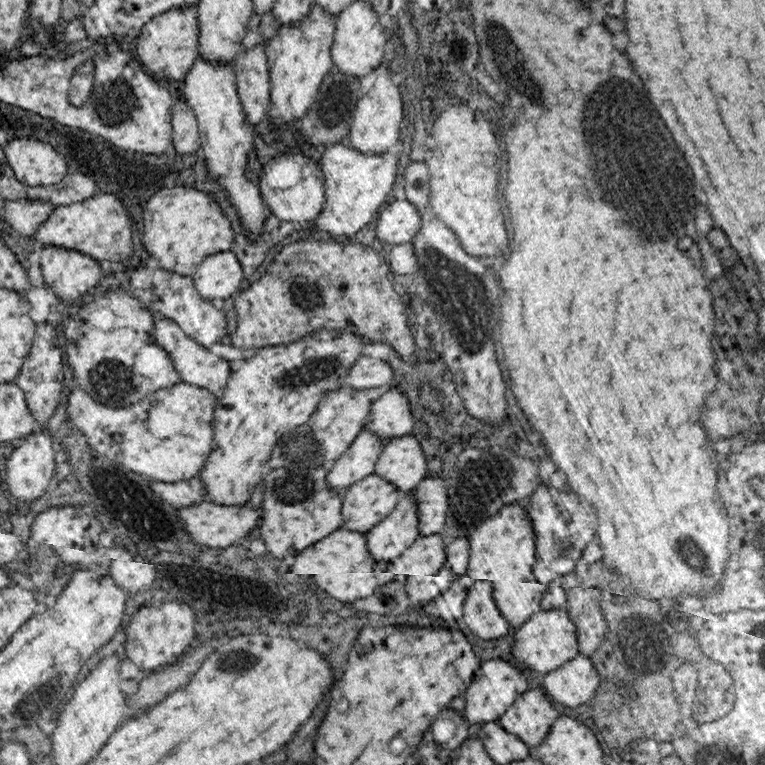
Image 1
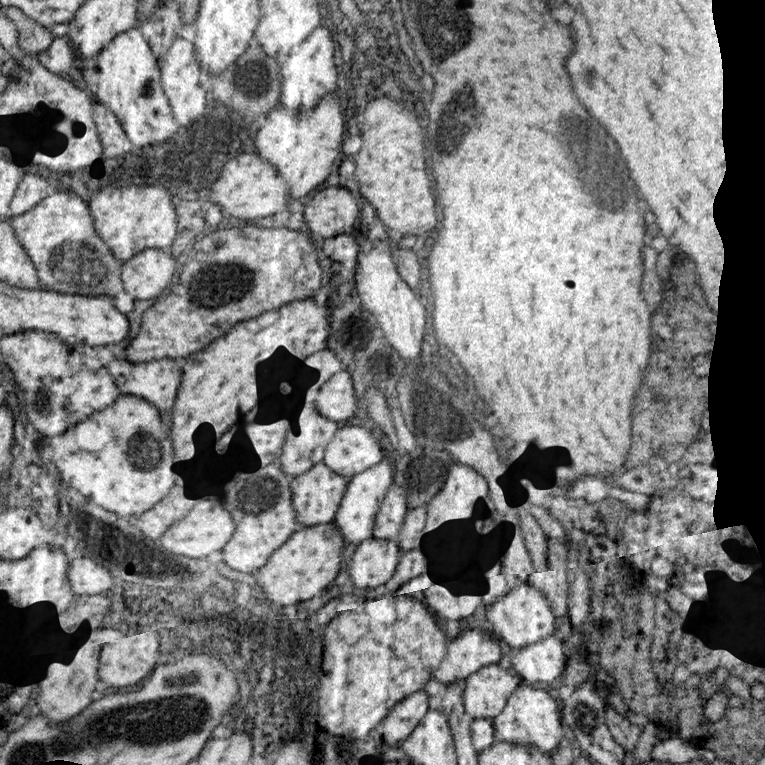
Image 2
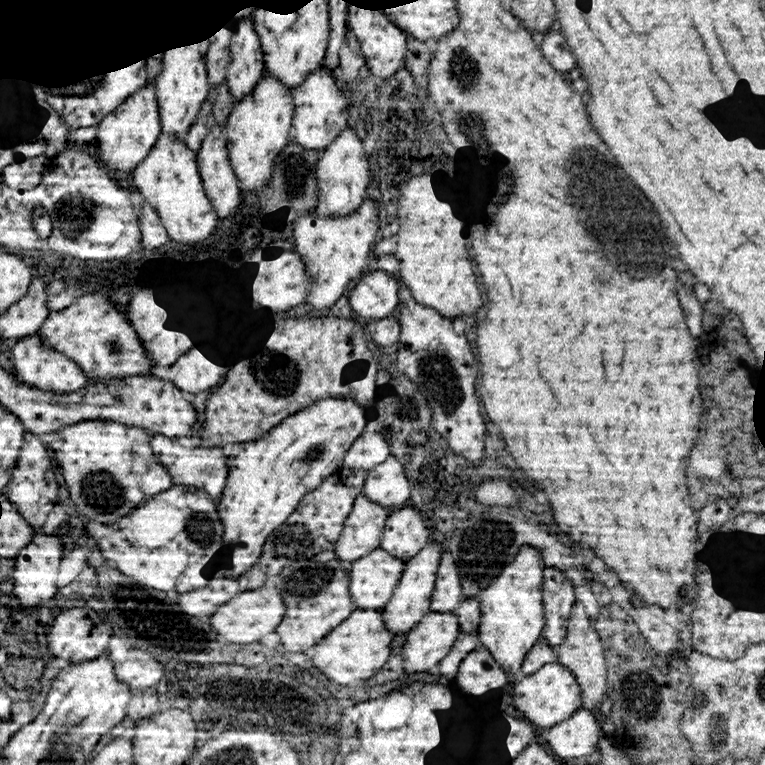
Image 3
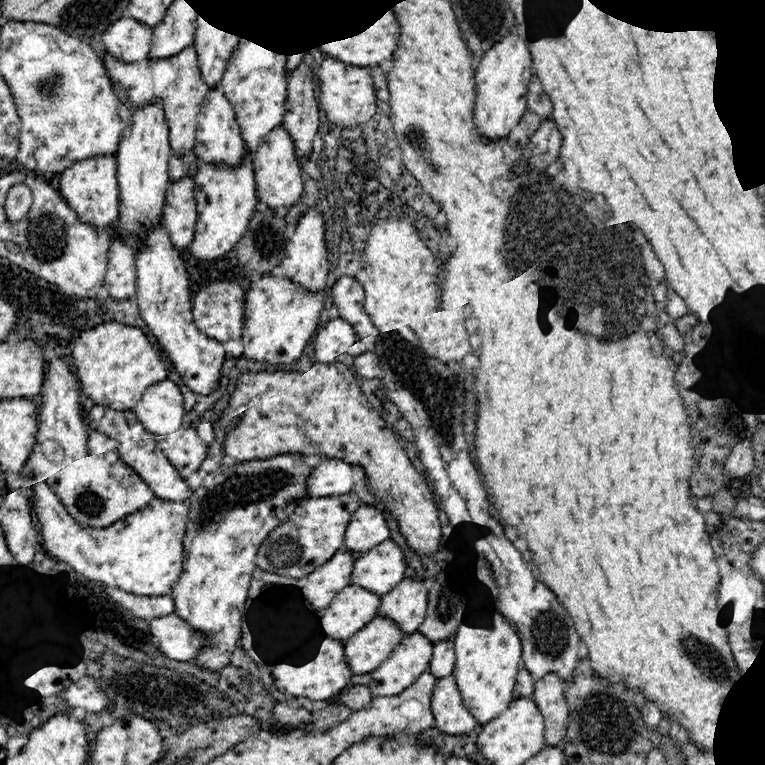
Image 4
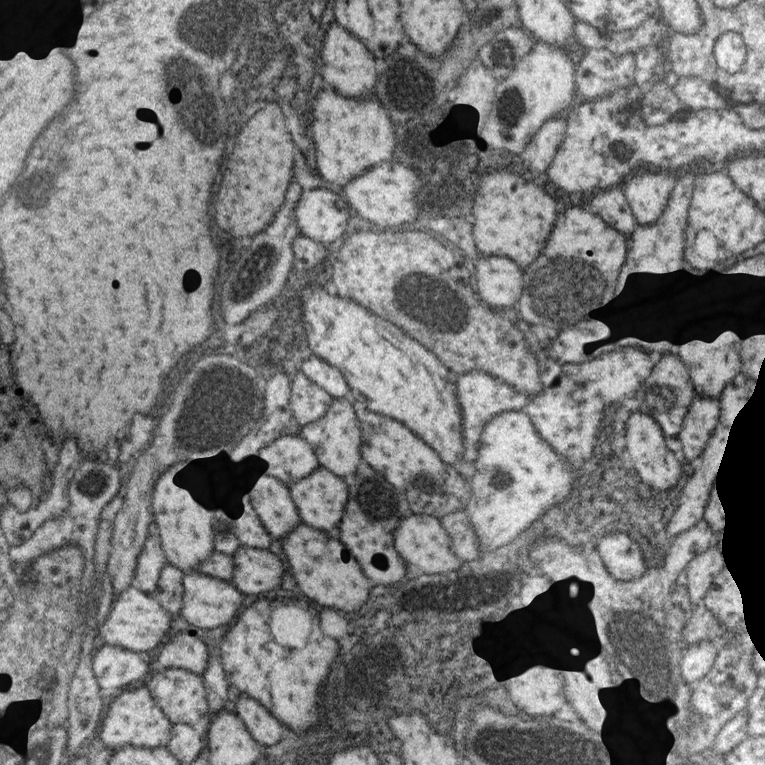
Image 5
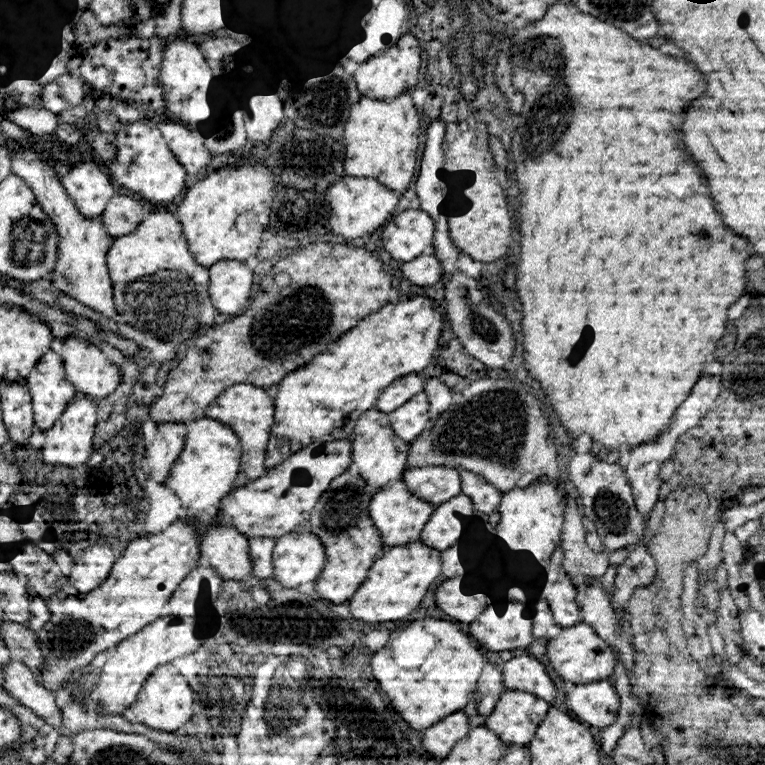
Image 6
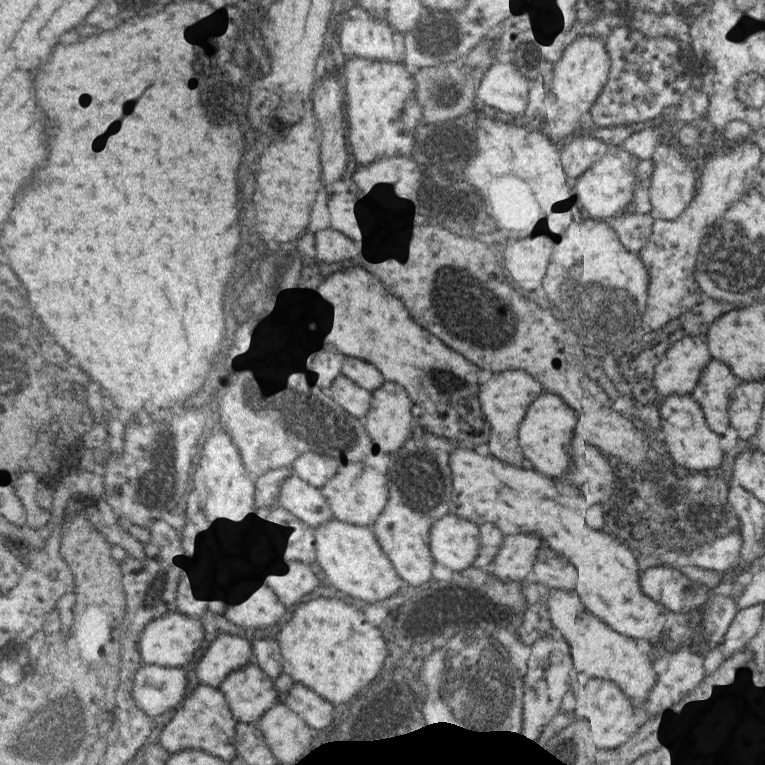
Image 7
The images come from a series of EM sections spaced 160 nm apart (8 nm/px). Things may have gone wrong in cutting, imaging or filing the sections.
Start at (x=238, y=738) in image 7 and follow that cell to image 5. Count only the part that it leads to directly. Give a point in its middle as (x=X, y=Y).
(x=187, y=741)

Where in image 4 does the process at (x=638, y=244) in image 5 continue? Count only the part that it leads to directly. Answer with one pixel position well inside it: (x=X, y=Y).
(x=14, y=423)

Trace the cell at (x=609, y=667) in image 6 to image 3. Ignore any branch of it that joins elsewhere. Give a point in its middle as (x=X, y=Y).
(x=552, y=694)

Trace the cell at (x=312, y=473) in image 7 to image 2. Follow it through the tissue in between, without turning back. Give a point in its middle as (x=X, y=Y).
(x=352, y=451)

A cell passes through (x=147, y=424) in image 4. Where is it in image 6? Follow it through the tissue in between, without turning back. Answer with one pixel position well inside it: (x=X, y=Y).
(x=231, y=282)

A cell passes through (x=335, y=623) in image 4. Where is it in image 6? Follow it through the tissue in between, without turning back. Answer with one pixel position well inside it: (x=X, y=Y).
(x=401, y=516)

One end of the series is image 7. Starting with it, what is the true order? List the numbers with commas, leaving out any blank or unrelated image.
7, 6, 5, 2, 3, 1, 4

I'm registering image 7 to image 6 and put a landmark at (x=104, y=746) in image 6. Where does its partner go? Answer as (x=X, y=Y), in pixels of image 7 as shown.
(x=661, y=759)

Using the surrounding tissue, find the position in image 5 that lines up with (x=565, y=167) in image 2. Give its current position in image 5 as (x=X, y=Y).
(x=91, y=171)

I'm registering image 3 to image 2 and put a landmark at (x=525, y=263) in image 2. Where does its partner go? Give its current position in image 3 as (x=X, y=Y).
(x=574, y=328)

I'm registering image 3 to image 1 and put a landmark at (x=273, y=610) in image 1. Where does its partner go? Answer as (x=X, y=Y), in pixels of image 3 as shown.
(x=264, y=700)

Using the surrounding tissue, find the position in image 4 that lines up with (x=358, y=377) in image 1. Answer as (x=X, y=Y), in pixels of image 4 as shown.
(x=334, y=481)

